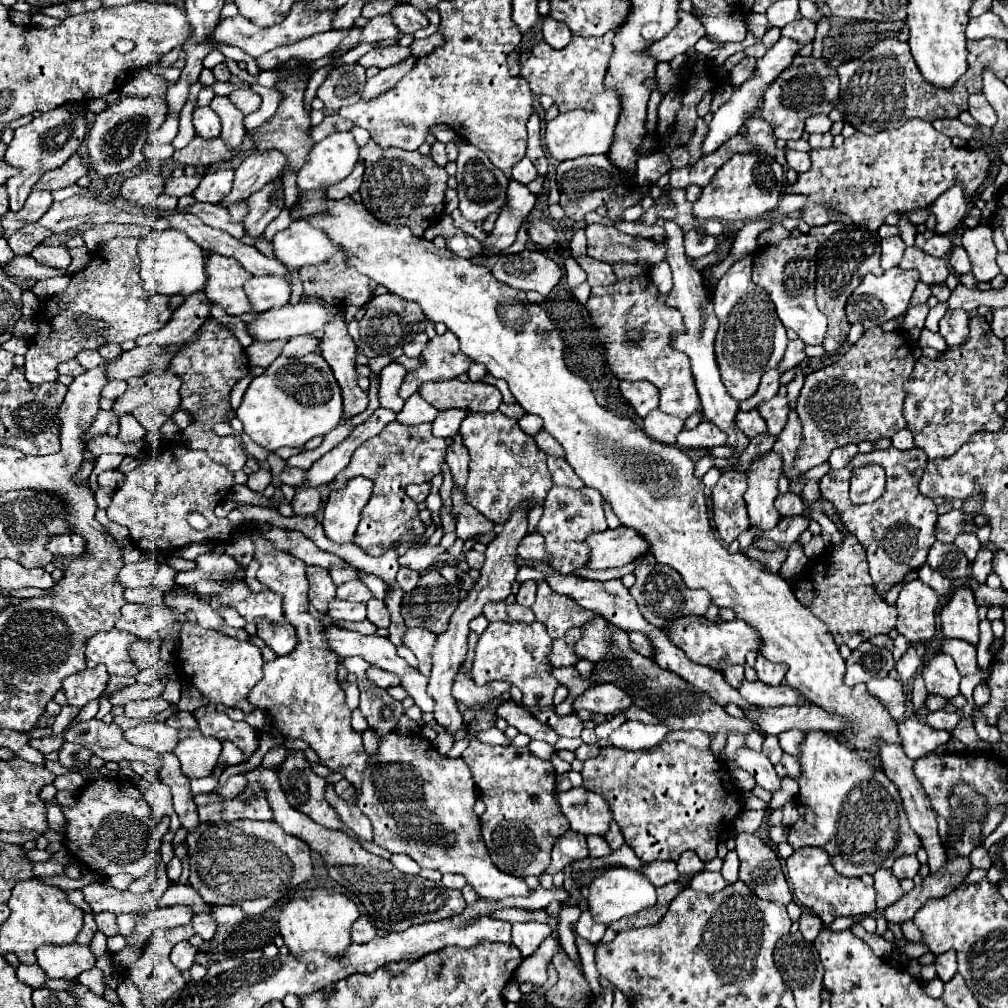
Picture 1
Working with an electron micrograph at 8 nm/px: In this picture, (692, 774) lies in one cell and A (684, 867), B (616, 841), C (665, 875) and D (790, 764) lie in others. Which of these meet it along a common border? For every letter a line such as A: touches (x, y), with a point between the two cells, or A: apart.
A: touches (693, 852)
B: touches (620, 830)
C: touches (663, 860)
D: apart

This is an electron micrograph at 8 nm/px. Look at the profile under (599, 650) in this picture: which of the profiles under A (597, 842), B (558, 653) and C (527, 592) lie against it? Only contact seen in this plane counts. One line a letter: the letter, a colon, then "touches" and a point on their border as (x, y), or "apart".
A: apart
B: touches (574, 644)
C: apart

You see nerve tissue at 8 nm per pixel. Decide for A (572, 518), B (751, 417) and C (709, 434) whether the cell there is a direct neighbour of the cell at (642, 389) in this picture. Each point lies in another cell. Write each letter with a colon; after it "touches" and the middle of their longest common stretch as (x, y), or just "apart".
A: apart
B: apart
C: apart

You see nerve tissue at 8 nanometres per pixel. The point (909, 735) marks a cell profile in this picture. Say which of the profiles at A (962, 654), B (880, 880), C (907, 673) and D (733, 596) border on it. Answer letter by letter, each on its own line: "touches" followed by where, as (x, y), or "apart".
A: apart
B: apart
C: apart
D: touches (898, 733)

